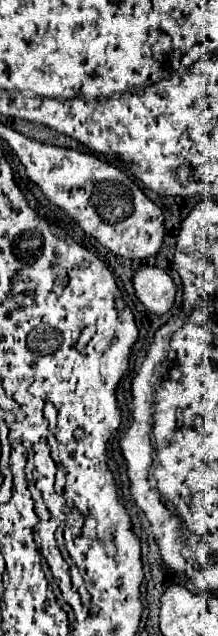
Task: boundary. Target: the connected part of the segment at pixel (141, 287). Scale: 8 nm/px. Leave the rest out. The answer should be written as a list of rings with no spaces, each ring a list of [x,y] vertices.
[[[143,266],[137,270],[133,276],[133,286],[143,306],[157,316],[167,314],[175,304],[177,290],[171,276],[155,266]]]

